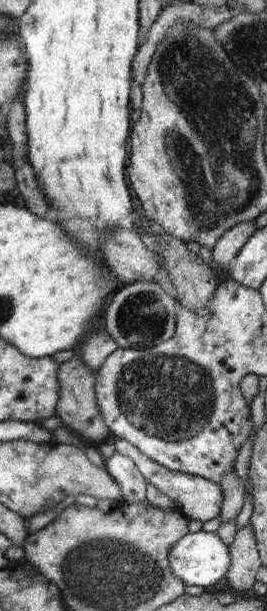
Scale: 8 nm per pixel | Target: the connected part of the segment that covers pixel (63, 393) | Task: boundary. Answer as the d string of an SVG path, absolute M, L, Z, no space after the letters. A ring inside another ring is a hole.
M76 357L62 362L57 369L59 398L55 407L55 416L60 417L68 429L92 439L98 446L110 437L109 427L102 419L95 392L96 375Z

